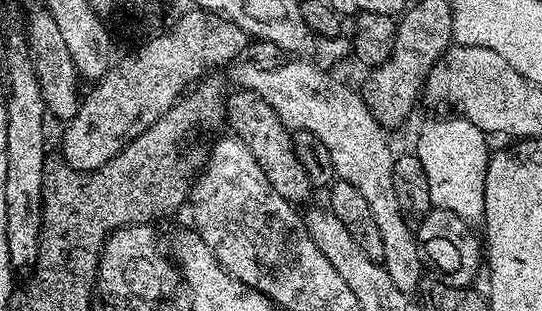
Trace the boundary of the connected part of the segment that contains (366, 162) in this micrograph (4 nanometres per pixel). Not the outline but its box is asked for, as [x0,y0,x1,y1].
[229,61,425,293]

